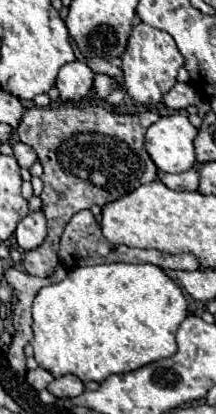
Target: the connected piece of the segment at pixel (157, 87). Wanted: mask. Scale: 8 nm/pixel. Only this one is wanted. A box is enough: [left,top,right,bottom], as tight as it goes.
[120,22,184,104]

